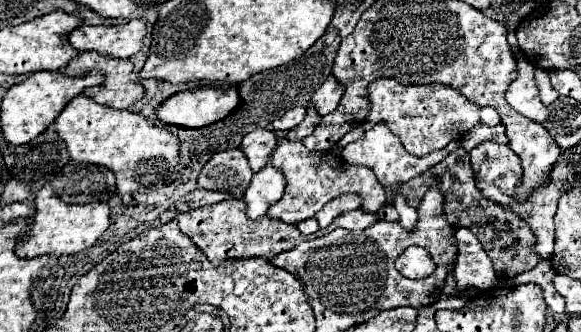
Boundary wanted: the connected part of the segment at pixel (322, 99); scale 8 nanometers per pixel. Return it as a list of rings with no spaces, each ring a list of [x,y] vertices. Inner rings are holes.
[[[327,77],[325,83],[313,93],[311,103],[319,115],[327,115],[327,113],[335,111],[341,95],[343,95],[343,87],[337,81],[333,81],[331,77]]]

